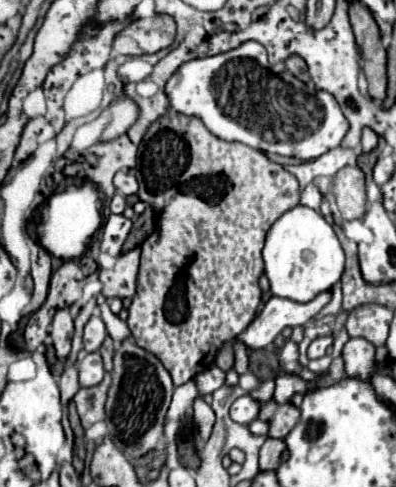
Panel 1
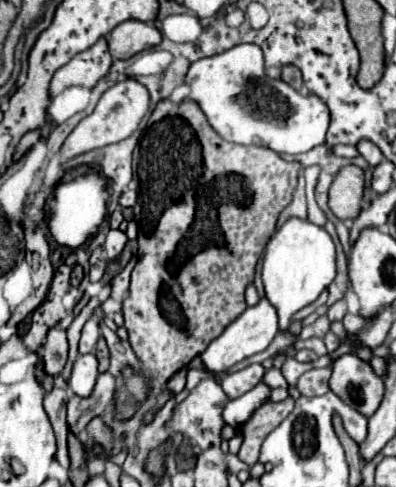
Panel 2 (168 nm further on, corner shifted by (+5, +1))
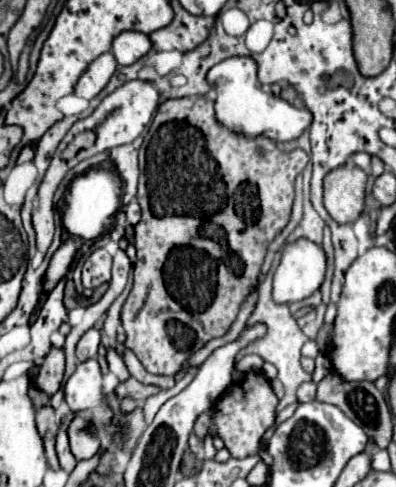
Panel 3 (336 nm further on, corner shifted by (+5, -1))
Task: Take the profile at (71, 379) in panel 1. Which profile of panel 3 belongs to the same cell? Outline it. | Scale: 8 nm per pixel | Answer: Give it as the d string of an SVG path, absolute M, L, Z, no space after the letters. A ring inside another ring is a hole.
M44 406L44 408L40 408L36 412L36 428L38 428L40 438L44 438L44 450L46 450L48 466L52 470L60 470L60 464L58 464L58 458L56 458L56 450L54 450L58 424L54 420L54 408L52 406Z

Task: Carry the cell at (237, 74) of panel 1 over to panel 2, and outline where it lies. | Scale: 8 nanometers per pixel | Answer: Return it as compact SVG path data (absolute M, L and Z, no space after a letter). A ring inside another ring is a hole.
M238 44L228 52L196 60L184 78L184 84L190 88L188 100L196 102L206 114L208 124L228 142L234 144L256 144L266 146L278 154L302 154L320 144L326 144L324 136L330 124L328 106L318 96L302 96L284 80L268 78L264 72L264 54L256 44Z

